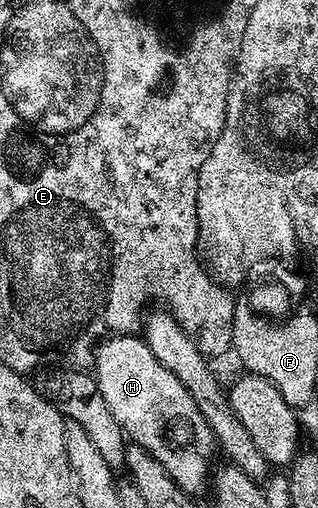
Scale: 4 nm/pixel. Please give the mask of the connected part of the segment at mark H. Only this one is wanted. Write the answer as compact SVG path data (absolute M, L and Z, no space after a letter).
M112 334L107 338L99 341L98 347L94 352L94 360L96 356L96 369L94 369L94 375L96 378L96 385L98 390L102 394L102 398L106 400L106 406L110 408L110 414L114 414L114 422L118 422L118 426L124 429L125 437L131 443L142 446L148 451L154 459L158 462L162 462L162 466L170 474L170 478L175 484L184 489L185 491L192 492L193 489L198 487L203 482L203 476L196 472L196 455L200 456L212 456L218 452L218 441L215 434L212 432L211 426L206 422L206 418L200 412L200 406L196 400L189 394L188 389L185 388L182 382L178 382L178 378L174 378L174 374L170 374L170 370L166 370L166 366L162 366L162 362L158 362L158 358L154 358L154 354L148 349L147 344L143 339L136 334Z

